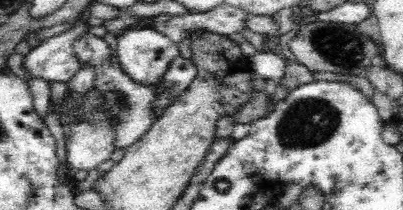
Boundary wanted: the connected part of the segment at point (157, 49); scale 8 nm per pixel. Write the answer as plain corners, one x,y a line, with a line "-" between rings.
130,27
117,37
117,53
120,68
135,83
156,85
170,67
170,63
178,57
178,46
162,32
150,27

